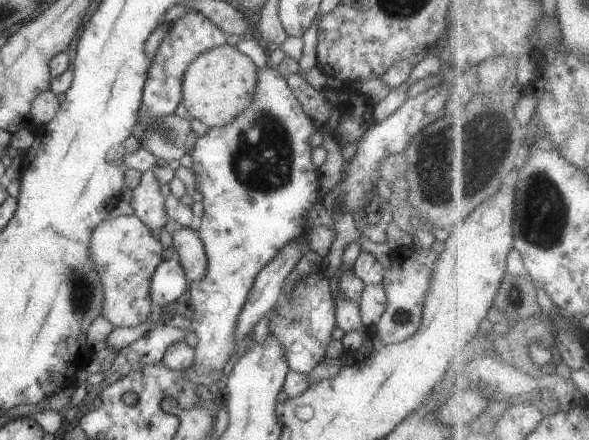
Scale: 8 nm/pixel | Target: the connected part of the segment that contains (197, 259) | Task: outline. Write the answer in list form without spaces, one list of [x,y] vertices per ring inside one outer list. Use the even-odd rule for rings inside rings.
[[[179,227],[172,234],[173,236],[173,247],[175,253],[179,255],[179,262],[185,271],[185,276],[188,281],[198,281],[205,276],[207,270],[207,255],[205,254],[205,247],[203,246],[200,236],[197,234],[196,229],[189,227]]]

